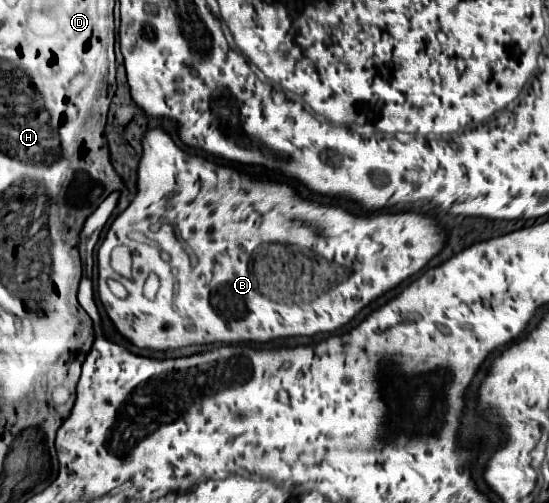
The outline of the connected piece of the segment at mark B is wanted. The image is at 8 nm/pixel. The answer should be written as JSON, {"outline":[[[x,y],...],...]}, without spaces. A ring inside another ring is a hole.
{"outline":[[[157,128],[143,138],[135,202],[114,220],[98,249],[98,294],[117,330],[139,348],[171,350],[205,342],[267,342],[285,336],[313,336],[345,326],[365,304],[417,274],[441,250],[443,242],[445,234],[429,216],[415,212],[357,216],[339,206],[303,200],[283,180],[269,180],[267,176],[251,178],[217,166],[213,160],[205,160],[177,146],[169,134]],[[139,220],[155,220],[171,226],[197,256],[195,270],[199,272],[197,288],[201,292],[201,304],[199,312],[187,312],[189,316],[181,318],[181,322],[187,322],[185,326],[165,326],[155,314],[133,314],[133,300],[117,298],[107,286],[107,278],[117,278],[109,266],[109,252],[113,246],[125,244],[127,232],[139,231]]]}

